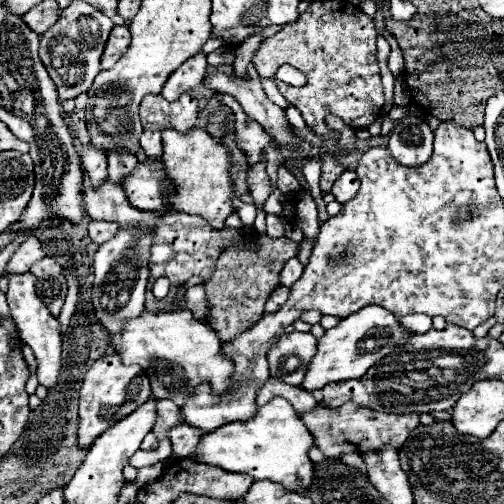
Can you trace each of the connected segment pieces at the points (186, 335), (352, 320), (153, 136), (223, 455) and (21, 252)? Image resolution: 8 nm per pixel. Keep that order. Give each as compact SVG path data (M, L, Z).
M186 306L160 312L142 310L140 316L130 318L124 328L108 340L124 364L138 364L144 368L156 398L168 398L182 406L202 382L210 382L216 394L232 386L232 362L220 356L222 342L212 334L212 328L196 320Z
M366 306L360 312L354 312L352 316L340 320L336 328L326 330L326 334L318 340L318 352L308 364L308 372L302 380L302 388L314 392L330 382L342 382L362 376L372 364L376 364L376 360L392 352L396 348L396 342L408 336L412 336L412 332L404 330L398 324L398 318L392 316L392 312L380 306Z
M148 94L140 104L140 120L144 132L140 136L140 146L148 158L160 156L160 132L166 128L188 132L194 128L198 118L198 100L192 96L180 96L174 104L168 104L160 94Z
M272 398L256 410L256 416L244 422L230 422L214 432L202 434L200 444L192 452L198 462L218 466L226 472L244 472L254 480L272 480L286 490L306 492L312 482L314 462L308 458L308 448L314 446L312 434L304 428L296 410L284 398Z
M28 238L28 240L24 240L18 246L18 250L8 260L8 266L6 266L6 272L4 274L24 274L24 272L30 270L30 266L34 262L38 262L42 258L44 258L42 244L36 238Z

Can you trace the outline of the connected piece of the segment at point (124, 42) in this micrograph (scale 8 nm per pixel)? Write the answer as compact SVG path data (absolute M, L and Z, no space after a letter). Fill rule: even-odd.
M126 24L114 26L112 32L110 32L110 38L108 38L108 42L106 42L102 60L100 60L102 70L110 70L110 68L124 56L124 52L128 50L128 44L130 44L128 26L126 26Z

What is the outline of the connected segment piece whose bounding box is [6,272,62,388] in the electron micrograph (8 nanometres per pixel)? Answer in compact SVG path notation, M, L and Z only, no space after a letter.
M30 272L24 274L24 276L8 276L8 280L10 280L10 288L6 292L6 298L8 298L10 314L12 314L12 318L18 326L22 342L28 344L32 348L34 356L36 356L38 382L44 388L54 388L58 384L60 368L62 368L62 348L60 348L62 334L60 334L60 328L58 328L58 320L48 312L48 308L44 308L44 304L36 296L36 290L34 290L36 278Z

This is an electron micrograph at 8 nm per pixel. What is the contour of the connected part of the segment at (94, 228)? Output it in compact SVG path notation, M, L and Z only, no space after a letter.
M92 220L90 226L88 226L88 230L90 230L90 238L92 238L96 244L104 244L106 240L110 240L110 238L116 234L118 226L116 226L114 222L106 222L106 220L102 220L102 222Z

